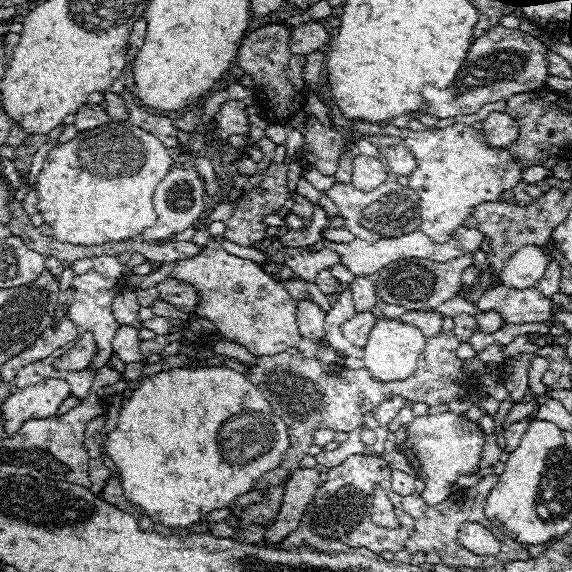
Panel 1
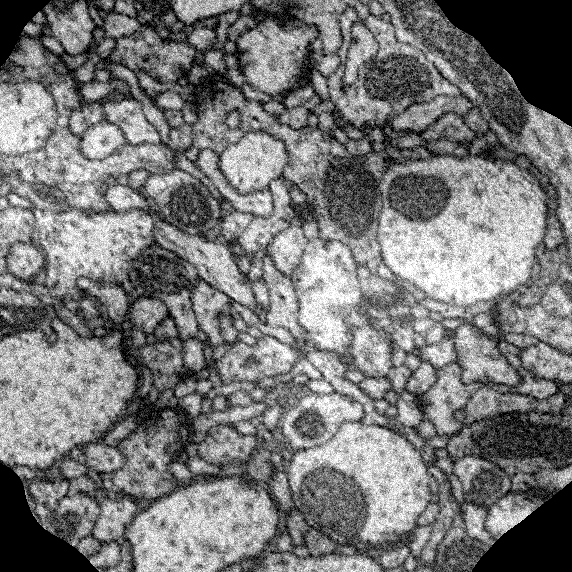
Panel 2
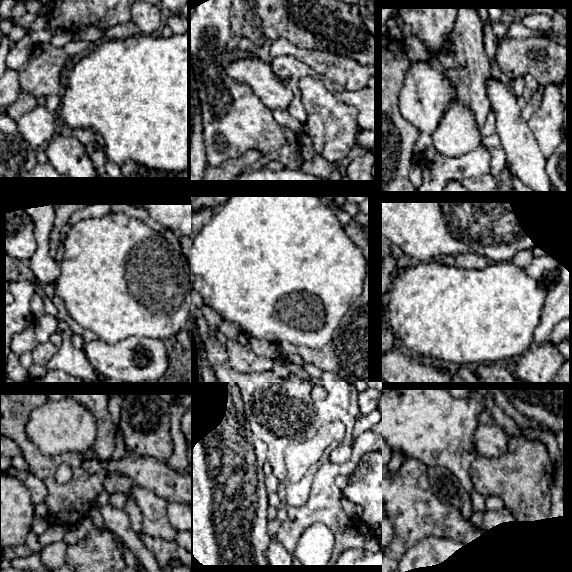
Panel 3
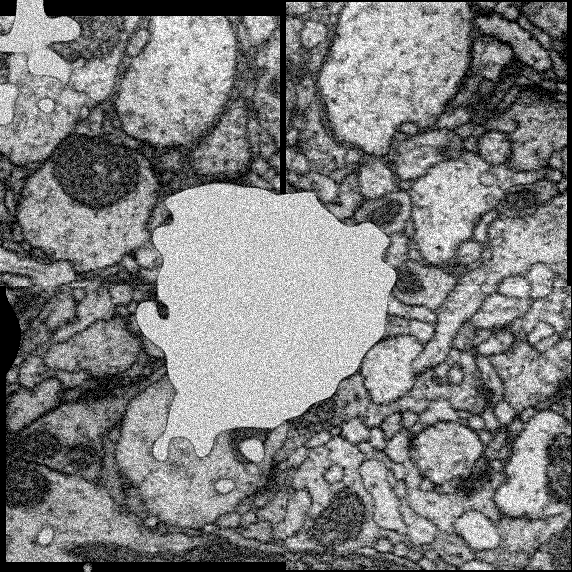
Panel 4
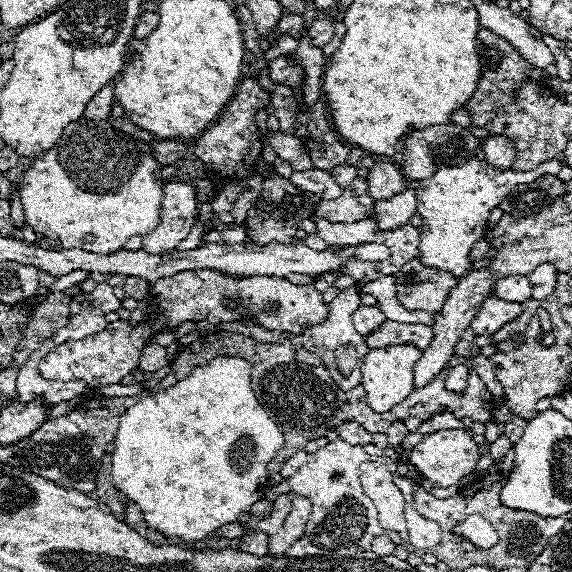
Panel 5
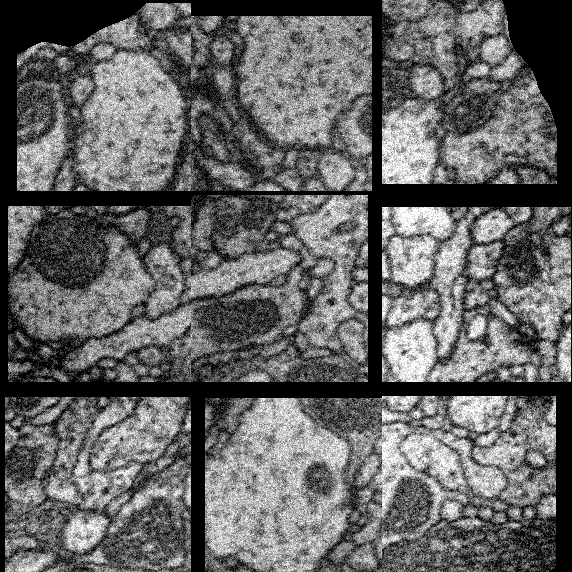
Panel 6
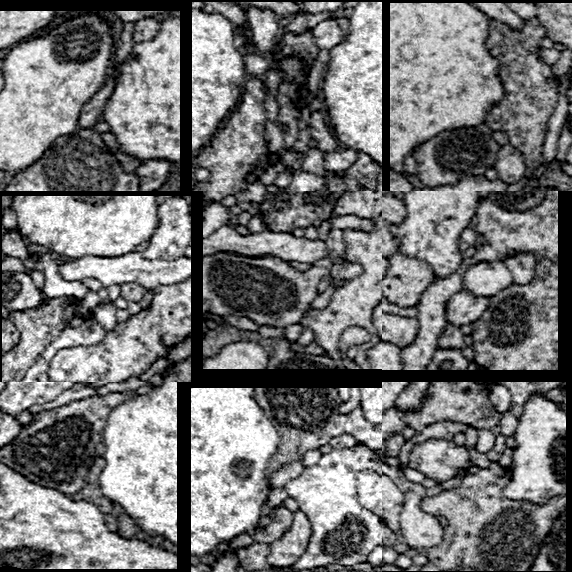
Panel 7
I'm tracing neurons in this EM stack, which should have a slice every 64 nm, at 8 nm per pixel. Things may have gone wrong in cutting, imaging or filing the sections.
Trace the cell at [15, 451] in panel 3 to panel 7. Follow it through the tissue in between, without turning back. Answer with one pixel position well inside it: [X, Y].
[393, 444]

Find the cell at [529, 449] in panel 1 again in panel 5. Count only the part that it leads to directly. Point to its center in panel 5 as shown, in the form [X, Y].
[557, 463]

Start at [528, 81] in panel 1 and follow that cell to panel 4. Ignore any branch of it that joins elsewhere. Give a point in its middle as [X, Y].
[489, 56]

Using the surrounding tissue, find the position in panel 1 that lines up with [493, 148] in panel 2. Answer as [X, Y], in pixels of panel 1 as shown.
[221, 526]

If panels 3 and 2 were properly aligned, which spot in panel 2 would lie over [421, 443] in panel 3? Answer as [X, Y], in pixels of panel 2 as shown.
[88, 221]

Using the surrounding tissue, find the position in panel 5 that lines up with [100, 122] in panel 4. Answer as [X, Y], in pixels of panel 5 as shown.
[106, 106]

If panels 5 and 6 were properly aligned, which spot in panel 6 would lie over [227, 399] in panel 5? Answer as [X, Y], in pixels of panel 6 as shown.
[284, 429]

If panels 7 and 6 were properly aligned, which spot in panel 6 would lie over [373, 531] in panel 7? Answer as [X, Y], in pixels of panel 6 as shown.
[436, 493]

